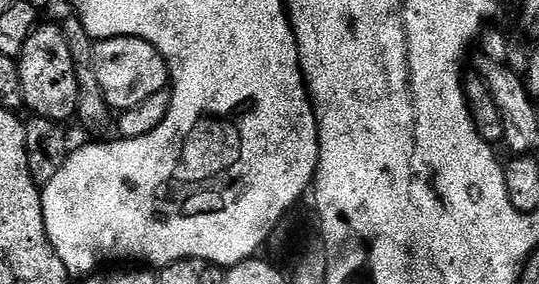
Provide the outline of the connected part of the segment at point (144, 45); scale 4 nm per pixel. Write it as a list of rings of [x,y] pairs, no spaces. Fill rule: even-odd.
[[[120,36],[110,40],[98,40],[93,46],[93,69],[99,82],[99,90],[103,90],[103,98],[110,109],[118,113],[125,112],[131,106],[139,106],[151,94],[166,91],[169,84],[167,62],[151,46],[151,42],[143,42],[143,38]]]

